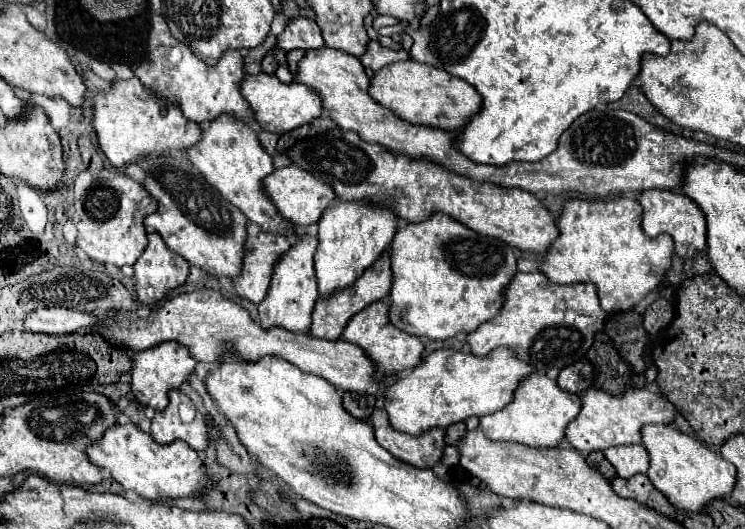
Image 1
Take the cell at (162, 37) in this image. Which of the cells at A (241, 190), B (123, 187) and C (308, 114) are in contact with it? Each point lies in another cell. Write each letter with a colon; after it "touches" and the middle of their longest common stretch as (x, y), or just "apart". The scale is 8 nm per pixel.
A: touches (230, 115)
B: apart
C: touches (246, 100)

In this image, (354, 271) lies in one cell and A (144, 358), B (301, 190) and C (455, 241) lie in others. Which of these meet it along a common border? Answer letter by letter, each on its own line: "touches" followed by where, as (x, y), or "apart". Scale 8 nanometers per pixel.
A: apart
B: touches (321, 214)
C: touches (394, 236)

